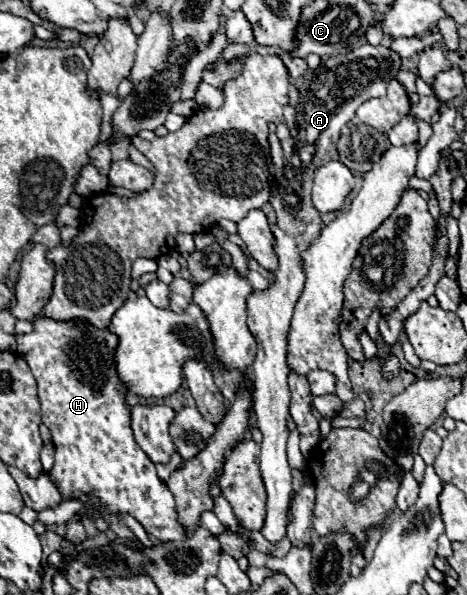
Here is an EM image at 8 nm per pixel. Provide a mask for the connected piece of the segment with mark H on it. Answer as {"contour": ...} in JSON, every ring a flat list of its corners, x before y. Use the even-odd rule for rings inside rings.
{"contour":[[38,316,34,320,34,330,30,334,16,336,16,344,16,352,26,358,38,382,42,422,48,426,56,448,54,476,50,472,50,478,54,478,52,482,64,500,80,498,86,502,96,498,100,502,102,516,128,512,160,542,184,540,186,532,176,520,174,498,166,484,156,476,152,460,148,460,132,436,126,392,120,388,120,380,116,376,116,336,112,336,108,328,92,328,92,324,60,324,58,320]]}

